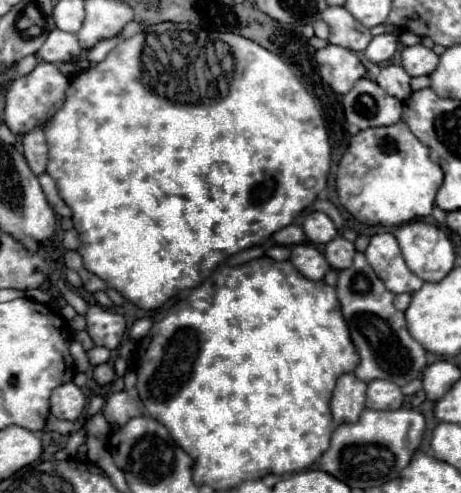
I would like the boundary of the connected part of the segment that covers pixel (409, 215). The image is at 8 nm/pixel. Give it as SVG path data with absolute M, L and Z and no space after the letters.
M403 121L389 127L365 129L351 137L349 149L339 161L337 171L341 205L361 223L383 227L399 227L429 215L441 183L441 167L429 159L429 149Z

